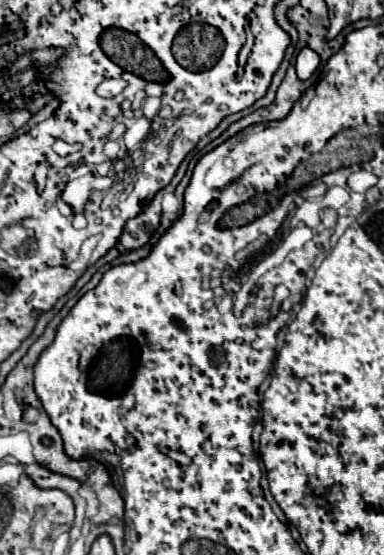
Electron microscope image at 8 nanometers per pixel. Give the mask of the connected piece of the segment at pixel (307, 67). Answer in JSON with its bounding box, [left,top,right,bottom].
[297,47,319,79]

